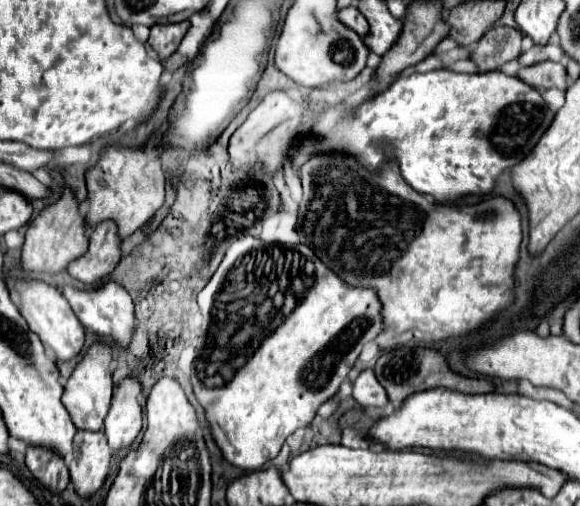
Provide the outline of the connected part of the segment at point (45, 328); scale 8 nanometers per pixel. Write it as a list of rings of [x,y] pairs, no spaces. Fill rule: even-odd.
[[[17,281],[17,291],[23,305],[21,315],[29,323],[29,329],[41,339],[45,347],[49,347],[55,353],[59,361],[75,359],[85,345],[85,329],[71,311],[71,305],[63,297],[63,293],[41,281]]]

